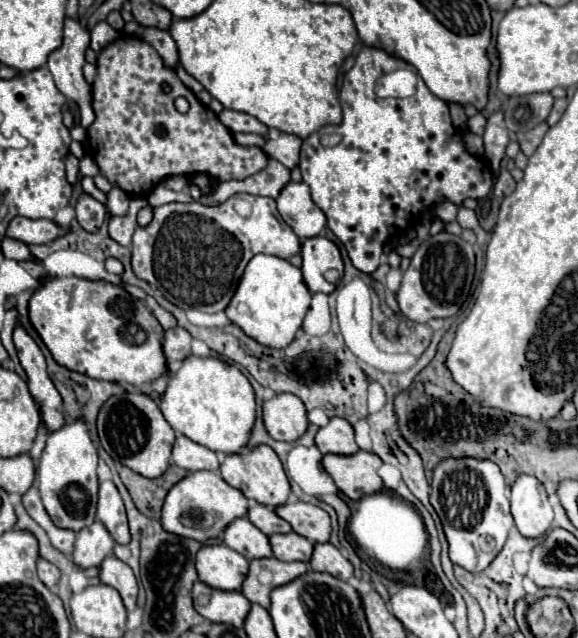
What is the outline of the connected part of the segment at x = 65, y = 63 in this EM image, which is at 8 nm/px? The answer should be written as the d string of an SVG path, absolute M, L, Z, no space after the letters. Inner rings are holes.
M66 18L66 22L64 22L64 42L58 50L54 50L48 56L48 70L52 72L58 90L66 98L74 100L80 106L80 124L82 124L82 128L88 128L94 120L94 112L92 112L92 106L90 106L90 84L82 76L82 64L84 64L84 54L86 54L88 46L90 46L88 28L82 26L76 18Z

